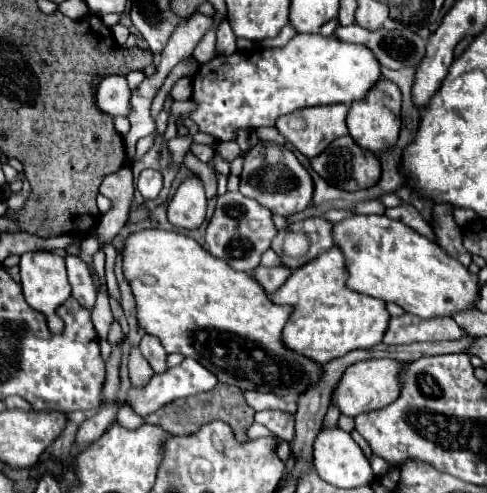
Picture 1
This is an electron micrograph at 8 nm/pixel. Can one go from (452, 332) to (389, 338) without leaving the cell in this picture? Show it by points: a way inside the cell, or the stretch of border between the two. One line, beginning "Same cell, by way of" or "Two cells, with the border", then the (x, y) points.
Same cell, by way of (422, 330), (398, 340)

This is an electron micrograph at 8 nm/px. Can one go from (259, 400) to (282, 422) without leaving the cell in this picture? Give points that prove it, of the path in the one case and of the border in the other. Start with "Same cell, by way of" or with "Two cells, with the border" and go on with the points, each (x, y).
Two cells, with the border (256, 411), (263, 411), (268, 409), (281, 409), (293, 413)

